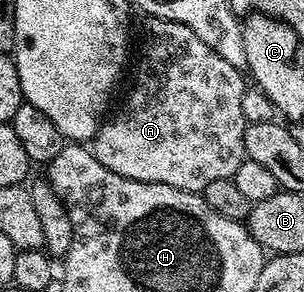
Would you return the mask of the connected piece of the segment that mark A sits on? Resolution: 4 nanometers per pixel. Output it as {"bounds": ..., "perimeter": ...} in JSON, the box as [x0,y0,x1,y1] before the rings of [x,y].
{"bounds":[90,18,246,192],"perimeter":[[[152,18],[149,23],[148,35],[145,36],[144,43],[140,46],[140,63],[136,66],[136,83],[133,84],[132,91],[129,92],[128,99],[124,102],[124,107],[116,115],[113,113],[101,125],[95,138],[91,139],[90,149],[92,155],[106,169],[110,172],[118,172],[118,176],[126,176],[130,180],[138,180],[139,182],[170,184],[170,188],[178,188],[179,190],[203,192],[206,184],[212,183],[213,180],[231,178],[244,163],[244,128],[246,123],[242,116],[242,96],[246,89],[246,83],[244,83],[246,78],[241,71],[234,68],[234,64],[226,64],[226,60],[222,60],[222,56],[218,56],[218,52],[214,52],[214,48],[210,48],[210,44],[202,44],[202,40],[198,40],[198,36],[194,36],[194,32],[190,32],[190,28],[165,18]]]}

